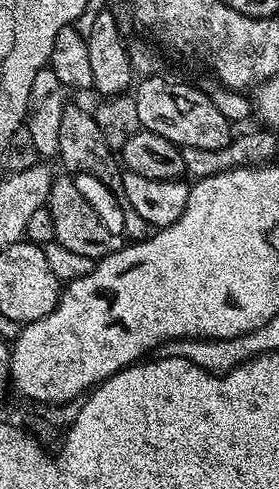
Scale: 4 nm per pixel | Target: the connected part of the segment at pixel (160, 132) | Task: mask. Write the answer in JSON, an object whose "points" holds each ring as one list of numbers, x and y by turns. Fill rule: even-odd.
{"points":[[156,74,135,83,134,97,138,104,141,127,181,148,226,148,234,136,234,126,218,112,211,93,199,90,188,82,175,82],[136,90,136,91,135,91]]}

